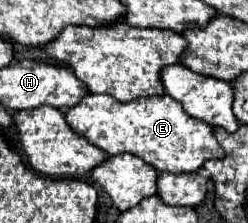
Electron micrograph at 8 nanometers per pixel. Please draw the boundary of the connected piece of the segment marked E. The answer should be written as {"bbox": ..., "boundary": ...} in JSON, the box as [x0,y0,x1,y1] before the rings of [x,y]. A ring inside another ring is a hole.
{"bbox":[66,95,224,173],"boundary":[[[88,95],[76,107],[66,111],[66,121],[76,133],[86,135],[90,143],[100,147],[106,155],[132,153],[158,171],[194,173],[204,161],[224,157],[222,147],[214,137],[214,129],[204,121],[188,117],[182,105],[168,95],[142,97],[130,103],[120,103],[110,95]]]}

